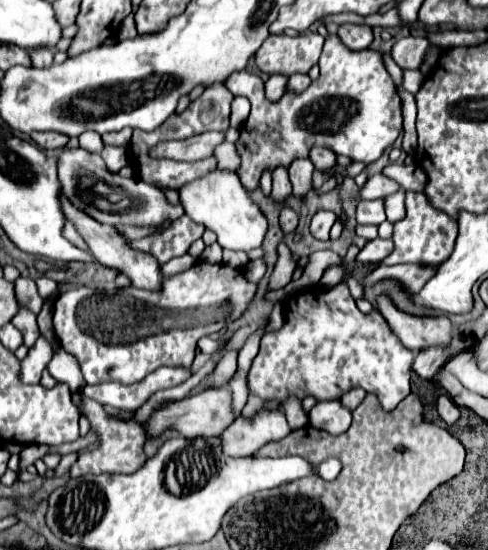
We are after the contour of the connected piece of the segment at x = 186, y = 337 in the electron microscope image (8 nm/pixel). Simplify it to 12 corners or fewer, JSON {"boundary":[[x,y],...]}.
{"boundary":[[197,261],[159,293],[73,287],[61,347],[87,385],[191,367],[257,283]]}

